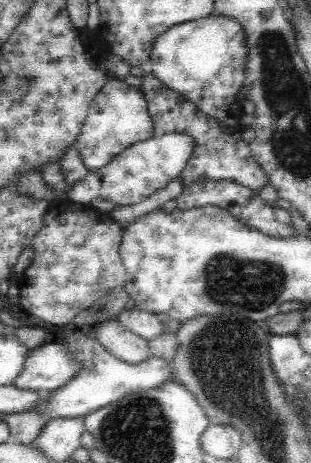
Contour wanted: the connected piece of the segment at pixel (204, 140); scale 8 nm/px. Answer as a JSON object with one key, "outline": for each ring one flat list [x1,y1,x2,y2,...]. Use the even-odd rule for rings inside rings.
{"outline":[[150,69,146,70,141,79,140,91,148,102,148,112,155,125,155,137,161,137,169,132,185,132,194,138,193,156,187,161,181,174,185,186,197,180,234,180,258,192,265,184,270,184,263,169,253,160,250,144,241,139,239,130,222,125,215,118,200,112,195,103,159,82]]}

